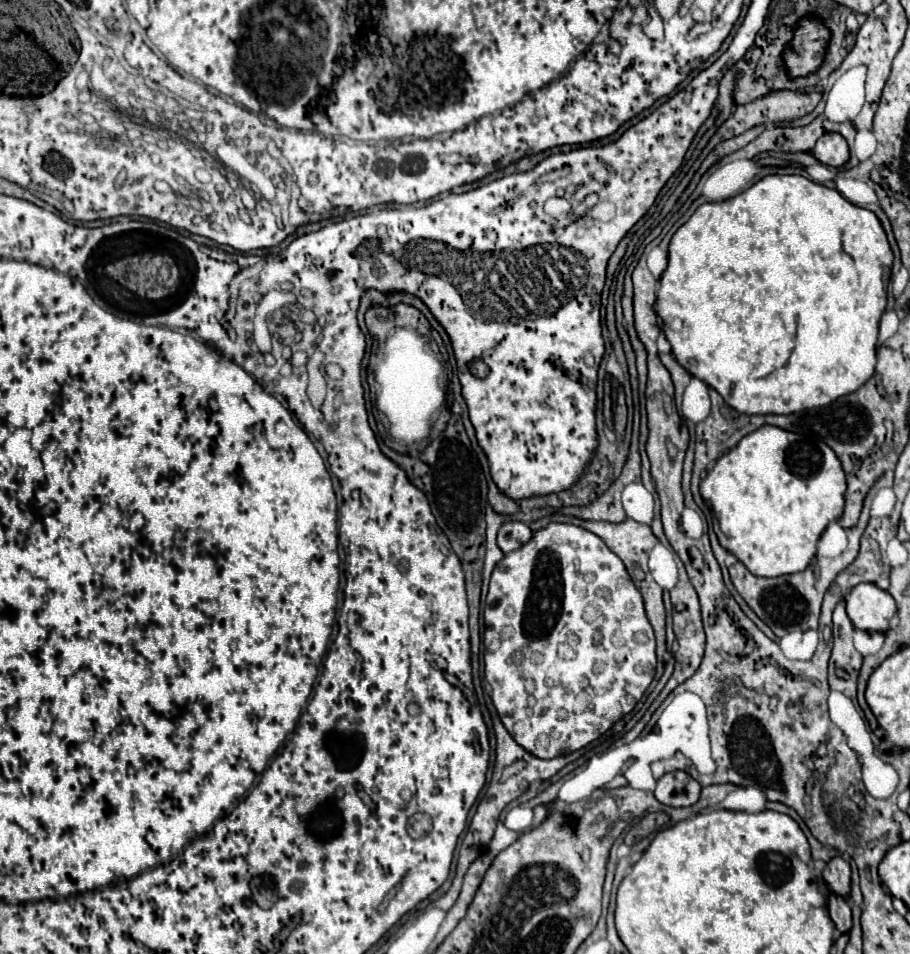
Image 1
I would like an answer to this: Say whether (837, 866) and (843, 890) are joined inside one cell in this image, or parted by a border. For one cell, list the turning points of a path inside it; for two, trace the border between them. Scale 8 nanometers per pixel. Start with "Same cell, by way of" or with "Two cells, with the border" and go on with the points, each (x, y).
Same cell, by way of (844, 875)

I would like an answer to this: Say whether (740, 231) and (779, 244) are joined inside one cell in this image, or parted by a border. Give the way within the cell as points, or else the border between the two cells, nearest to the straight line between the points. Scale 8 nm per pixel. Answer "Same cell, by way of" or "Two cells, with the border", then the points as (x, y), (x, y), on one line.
Same cell, by way of (766, 242)

